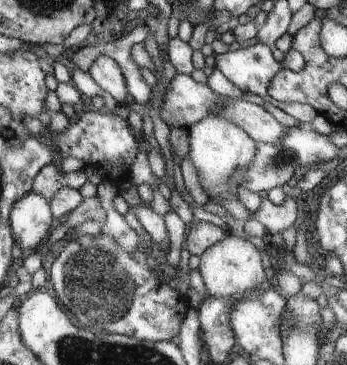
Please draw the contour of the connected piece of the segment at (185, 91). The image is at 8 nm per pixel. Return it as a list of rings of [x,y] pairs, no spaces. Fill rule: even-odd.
[[[178,73],[170,81],[158,114],[170,129],[190,128],[214,112],[222,100],[224,97],[213,92],[206,82],[200,84],[190,73]]]

